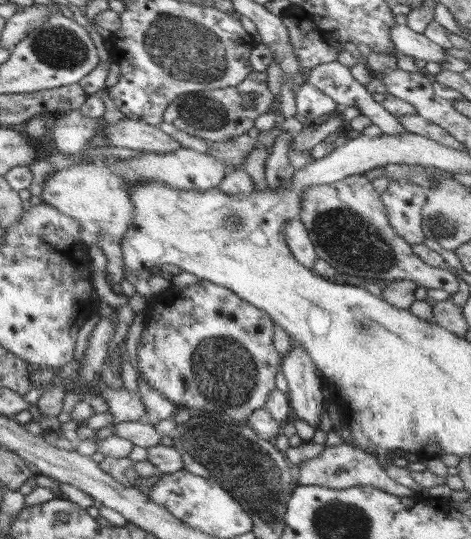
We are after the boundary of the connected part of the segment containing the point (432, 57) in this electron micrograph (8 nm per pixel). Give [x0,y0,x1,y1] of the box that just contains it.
[389,24,447,66]

